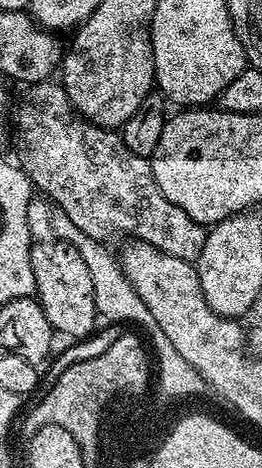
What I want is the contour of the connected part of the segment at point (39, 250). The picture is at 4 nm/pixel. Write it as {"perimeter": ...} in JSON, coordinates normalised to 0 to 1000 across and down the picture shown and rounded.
{"perimeter":[[[137,515],[118,528],[118,571],[134,600],[141,643],[164,654],[198,707],[214,716],[260,714],[271,722],[317,722],[370,690],[351,592],[336,566],[294,530],[263,517]]]}

